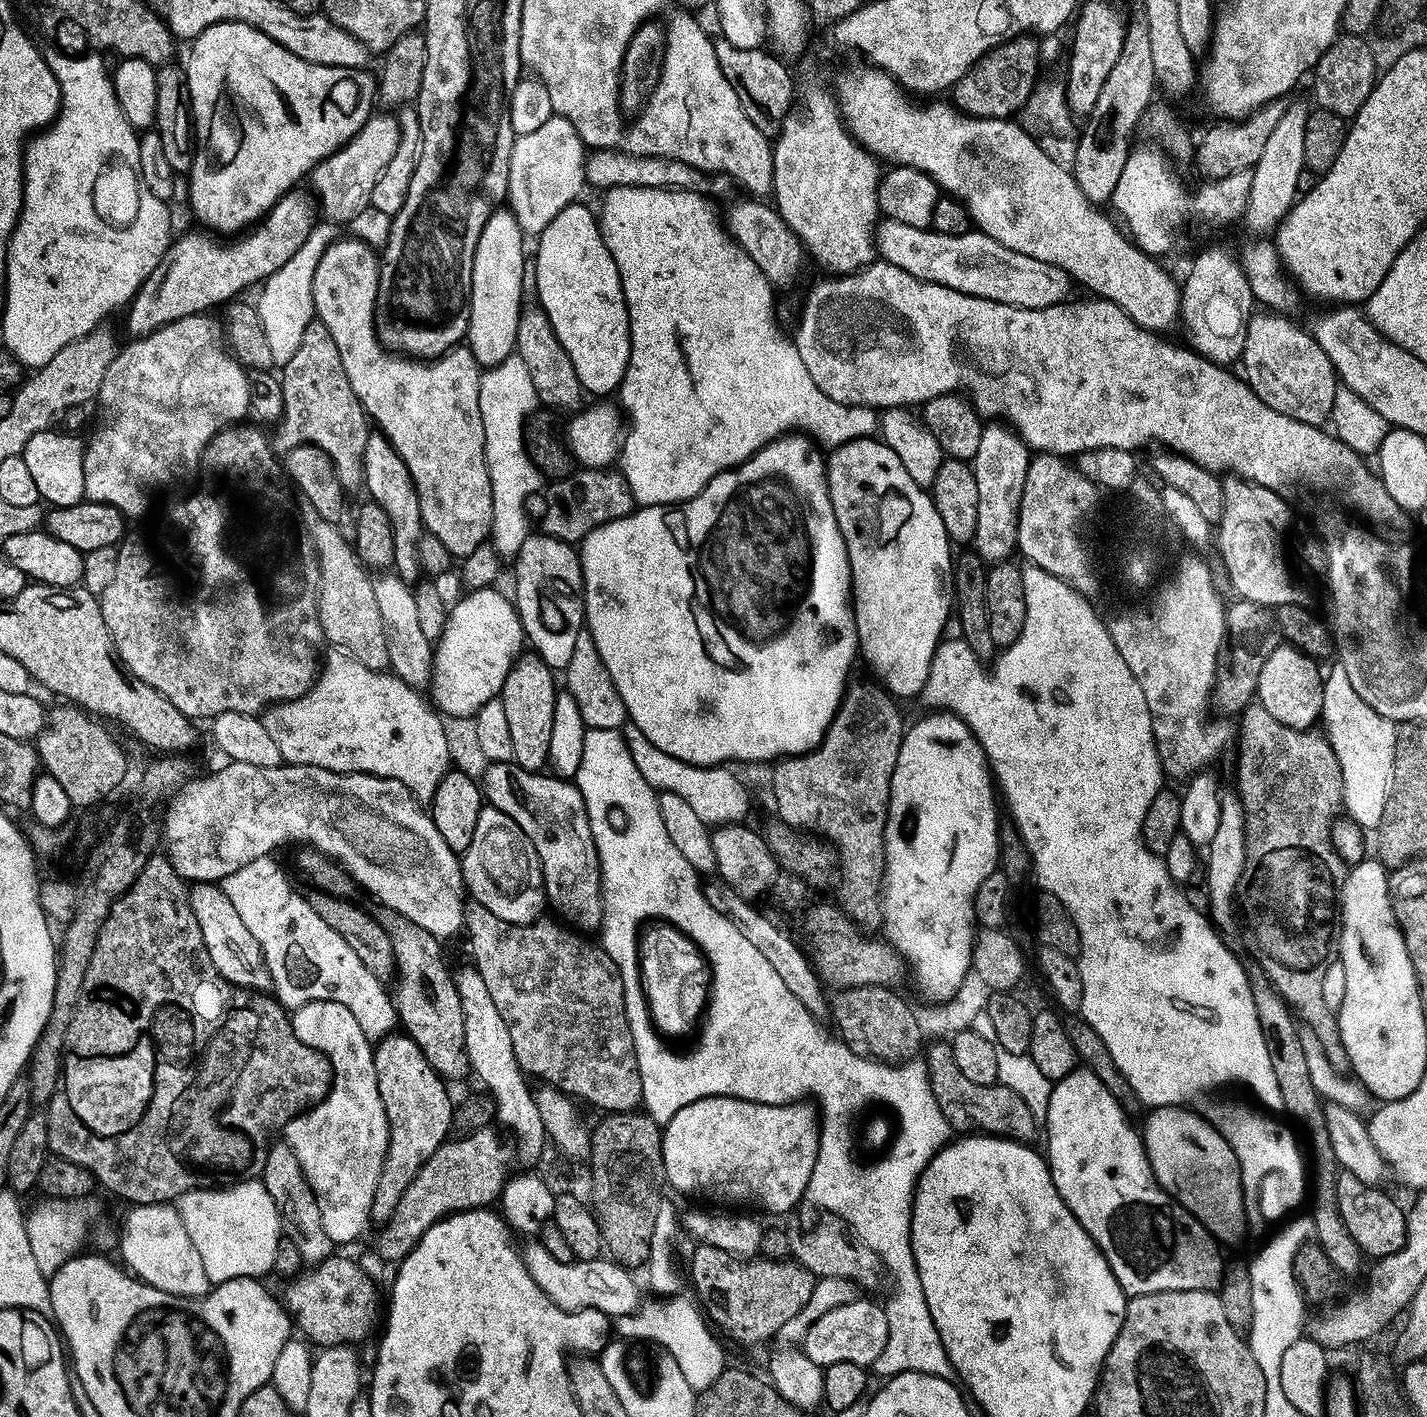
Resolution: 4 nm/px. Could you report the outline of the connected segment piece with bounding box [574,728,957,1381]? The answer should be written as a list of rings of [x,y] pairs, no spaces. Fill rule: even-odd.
[[[590,728],[585,731],[582,762],[579,763],[579,768],[574,777],[574,783],[582,794],[583,804],[587,810],[587,817],[590,818],[590,830],[594,836],[596,853],[600,859],[600,877],[604,882],[604,915],[602,917],[604,940],[602,939],[602,947],[612,955],[614,962],[618,966],[618,970],[622,974],[628,1025],[632,1031],[632,1041],[634,1042],[634,1050],[638,1058],[638,1070],[642,1074],[643,1111],[652,1117],[654,1123],[664,1126],[670,1122],[674,1114],[678,1113],[678,1110],[682,1109],[682,1107],[688,1106],[692,1102],[698,1102],[699,1099],[710,1098],[711,1096],[733,1096],[736,1099],[746,1099],[754,1103],[790,1104],[803,1101],[805,1098],[812,1098],[808,1096],[816,1095],[816,1099],[814,1100],[818,1105],[819,1115],[822,1117],[820,1135],[823,1137],[823,1145],[827,1150],[829,1148],[832,1152],[827,1153],[825,1151],[821,1162],[814,1166],[812,1180],[809,1182],[807,1190],[807,1199],[812,1199],[818,1207],[824,1208],[820,1210],[823,1210],[825,1213],[840,1216],[850,1225],[851,1231],[855,1233],[858,1239],[866,1246],[870,1246],[870,1250],[874,1250],[878,1254],[878,1258],[883,1262],[885,1269],[891,1275],[892,1272],[896,1275],[896,1316],[894,1312],[894,1326],[889,1327],[888,1337],[886,1338],[886,1350],[882,1350],[879,1358],[870,1365],[871,1371],[875,1375],[877,1372],[880,1378],[891,1378],[903,1372],[917,1372],[918,1374],[937,1376],[943,1380],[955,1381],[957,1379],[956,1371],[946,1354],[946,1350],[942,1346],[942,1338],[934,1326],[934,1318],[930,1318],[930,1306],[926,1306],[926,1294],[922,1294],[922,1278],[920,1277],[920,1271],[916,1265],[914,1250],[912,1249],[912,1200],[916,1195],[916,1185],[920,1183],[920,1175],[924,1168],[927,1167],[928,1163],[936,1157],[936,1153],[945,1144],[949,1143],[950,1140],[950,1135],[948,1136],[950,1125],[934,1098],[925,1065],[920,1062],[909,1062],[897,1066],[895,1064],[881,1064],[874,1060],[863,1060],[858,1054],[851,1052],[844,1045],[843,1040],[837,1038],[835,1035],[832,1035],[833,1037],[827,1036],[820,1029],[823,1027],[807,1012],[806,1007],[802,1006],[802,1003],[798,1002],[798,999],[794,998],[793,994],[790,994],[785,983],[778,978],[777,971],[770,966],[769,962],[766,962],[765,955],[762,954],[762,951],[758,950],[757,946],[754,946],[754,943],[750,942],[750,938],[743,929],[731,917],[725,915],[719,907],[713,904],[712,908],[711,902],[704,897],[704,892],[700,889],[701,877],[690,866],[690,863],[686,862],[681,851],[670,840],[670,836],[666,832],[666,826],[663,825],[663,818],[657,799],[658,794],[642,778],[642,774],[638,771],[638,766],[634,763],[634,758],[630,755],[629,747],[626,746],[624,735],[619,729],[598,730],[597,728]],[[694,954],[696,954],[696,960],[702,958],[702,966],[706,966],[706,968],[696,968],[696,964],[652,964],[652,956],[669,956],[670,958],[675,958],[675,960],[692,960]],[[704,970],[708,970],[708,976],[712,976],[712,998],[708,998],[708,1004],[712,1004],[712,1008],[708,1008],[708,1028],[704,1028],[704,1040],[691,1045],[687,1050],[677,1050],[673,1045],[668,1044],[666,1040],[660,1037],[660,1022],[656,1022],[656,1026],[652,1030],[648,1030],[648,1022],[646,1022],[646,1016],[644,1016],[648,1010],[646,1010],[646,1006],[642,1006],[642,1000],[640,1000],[640,996],[644,996],[644,988],[642,988],[644,982],[642,980],[648,980],[650,975],[652,976],[652,984],[648,984],[648,1004],[652,1004],[652,1012],[656,1012],[656,1008],[660,1008],[660,1012],[664,1012],[664,1016],[672,1016],[672,1008],[676,1008],[676,1004],[680,1004],[680,1000],[684,1000],[684,996],[699,997],[701,995],[702,985],[706,982],[706,977],[700,976],[700,972],[704,972]]]

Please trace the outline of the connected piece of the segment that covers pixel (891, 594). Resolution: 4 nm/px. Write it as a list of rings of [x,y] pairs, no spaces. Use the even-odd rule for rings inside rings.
[[[879,439],[851,440],[848,444],[841,444],[840,447],[831,449],[826,460],[826,467],[828,469],[830,502],[834,510],[834,518],[838,522],[838,530],[842,534],[844,545],[848,551],[848,561],[852,571],[852,599],[850,603],[856,614],[856,639],[859,655],[862,660],[864,656],[865,662],[876,671],[877,678],[875,677],[875,679],[893,697],[921,695],[924,692],[926,678],[930,674],[936,645],[941,643],[942,637],[945,635],[946,625],[954,608],[954,552],[952,556],[951,546],[953,547],[953,545],[946,534],[946,526],[942,526],[942,518],[938,514],[931,495],[925,489],[920,488],[918,482],[914,482],[914,478],[910,478],[910,474],[906,474],[906,466],[902,466],[898,454],[894,454],[894,450],[890,450],[890,446]]]

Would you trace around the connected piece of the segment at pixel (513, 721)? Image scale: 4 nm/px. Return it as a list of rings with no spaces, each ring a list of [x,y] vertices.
[[[524,654],[513,664],[498,699],[506,710],[510,743],[514,745],[512,760],[528,772],[541,771],[548,764],[550,729],[554,727],[554,702],[558,695],[553,669],[535,654]]]

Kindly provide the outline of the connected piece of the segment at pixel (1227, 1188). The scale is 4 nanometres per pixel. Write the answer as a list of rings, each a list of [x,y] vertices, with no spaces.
[[[1183,1107],[1152,1108],[1147,1113],[1142,1139],[1152,1173],[1161,1188],[1188,1209],[1217,1241],[1236,1240],[1244,1232],[1246,1197],[1240,1165],[1224,1135],[1203,1116]]]

